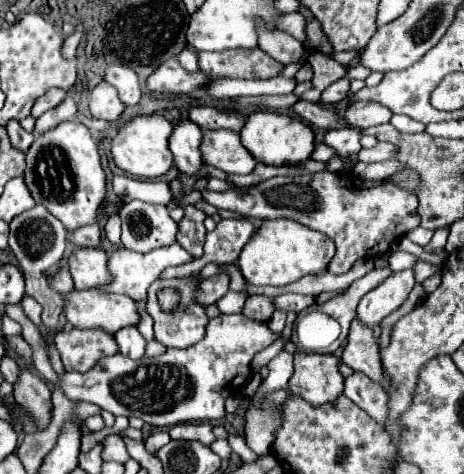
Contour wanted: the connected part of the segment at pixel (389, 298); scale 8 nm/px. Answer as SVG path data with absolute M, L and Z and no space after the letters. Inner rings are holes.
M402 270L394 272L380 286L362 296L358 304L358 318L368 326L378 326L384 316L394 312L414 288L414 272Z

